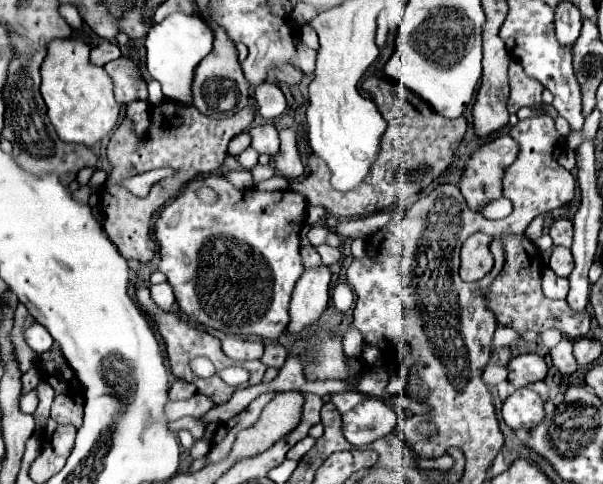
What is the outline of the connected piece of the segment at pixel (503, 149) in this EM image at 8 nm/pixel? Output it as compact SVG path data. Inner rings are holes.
M497 137L495 141L485 143L483 147L479 147L471 155L469 163L465 165L459 189L461 189L467 205L473 211L479 213L481 207L485 207L487 203L497 201L497 199L503 197L503 175L505 175L505 169L515 161L515 157L517 157L517 145L515 145L515 141L511 137Z

